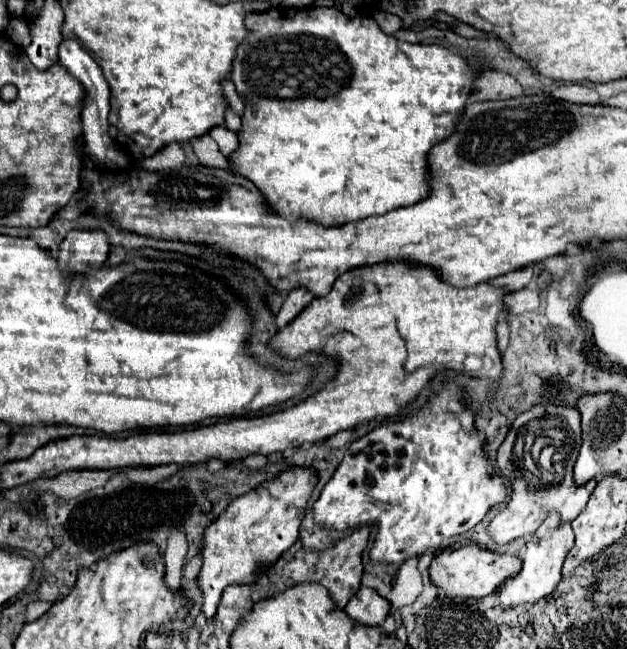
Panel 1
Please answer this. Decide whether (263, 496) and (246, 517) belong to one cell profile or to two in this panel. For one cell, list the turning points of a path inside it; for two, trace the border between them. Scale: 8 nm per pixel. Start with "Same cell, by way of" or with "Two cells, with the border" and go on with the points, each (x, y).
Same cell, by way of (258, 507)

